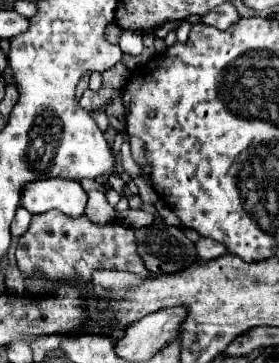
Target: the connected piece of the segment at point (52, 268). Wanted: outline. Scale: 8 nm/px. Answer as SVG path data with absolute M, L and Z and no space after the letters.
M58 210L34 214L28 232L18 238L16 262L26 278L32 278L36 276L36 272L40 272L52 284L72 284L86 288L88 292L94 290L92 274L96 270L126 270L140 276L142 280L156 278L156 274L150 274L150 270L142 262L130 226L124 226L122 222L108 222L104 226L98 226L86 216L70 220Z

